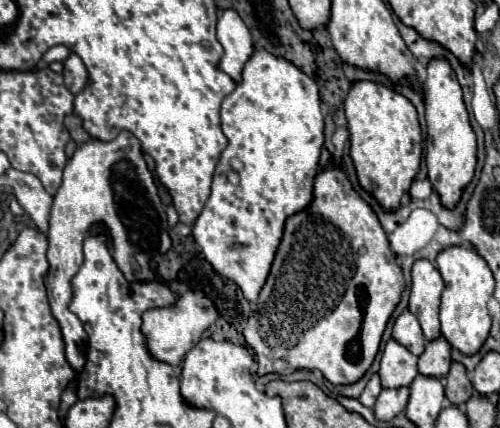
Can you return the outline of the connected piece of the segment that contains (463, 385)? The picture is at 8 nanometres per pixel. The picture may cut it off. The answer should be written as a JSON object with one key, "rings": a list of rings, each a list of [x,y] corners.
{"rings":[[[452,362],[450,366],[450,372],[446,374],[446,398],[454,404],[462,404],[466,402],[468,398],[474,396],[474,388],[472,388],[472,382],[468,380],[468,374],[466,374],[466,368],[460,364],[460,362]]]}

